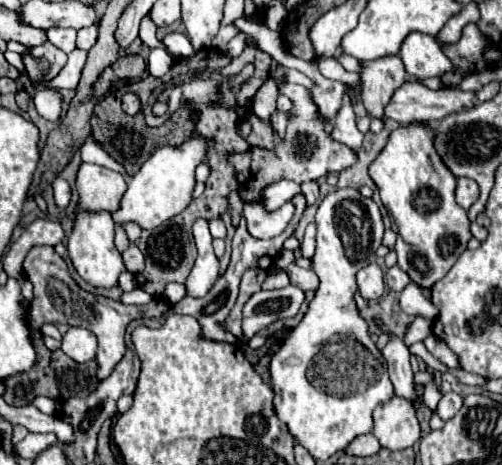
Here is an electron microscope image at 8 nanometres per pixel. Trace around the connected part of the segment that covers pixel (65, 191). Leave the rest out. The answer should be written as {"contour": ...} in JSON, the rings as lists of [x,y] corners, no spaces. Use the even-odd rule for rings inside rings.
{"contour":[[[57,177],[53,181],[53,191],[55,191],[55,205],[59,209],[65,209],[69,205],[69,201],[71,201],[71,187],[69,187],[69,183],[63,177]]]}

